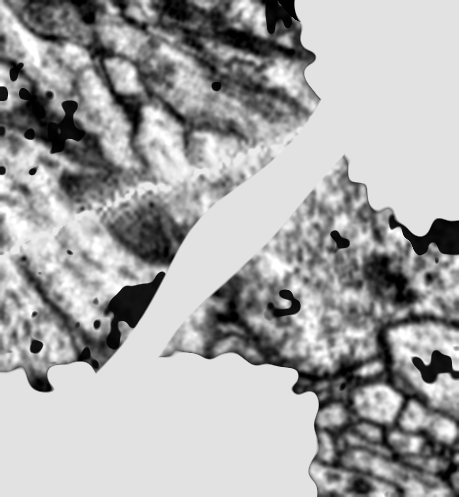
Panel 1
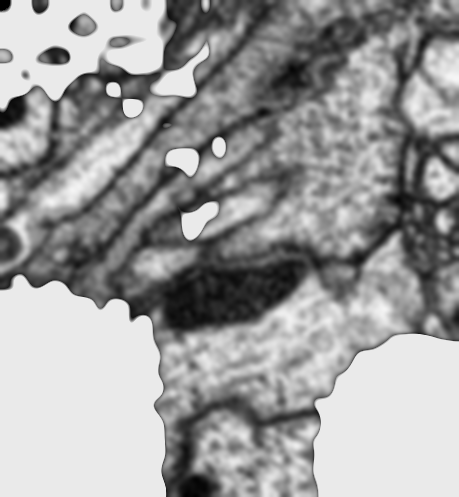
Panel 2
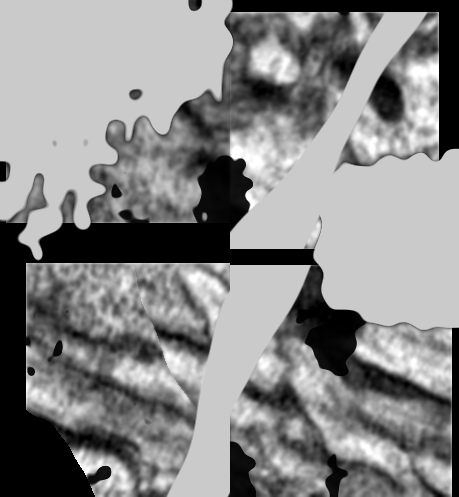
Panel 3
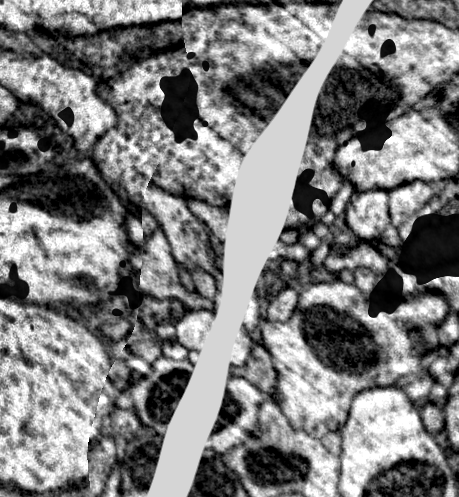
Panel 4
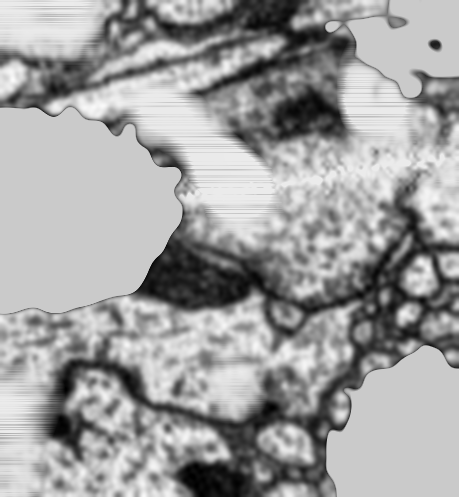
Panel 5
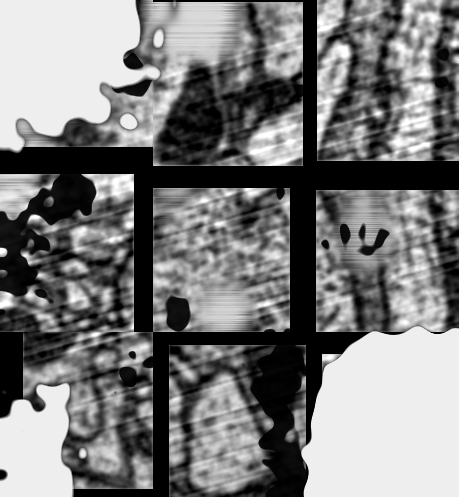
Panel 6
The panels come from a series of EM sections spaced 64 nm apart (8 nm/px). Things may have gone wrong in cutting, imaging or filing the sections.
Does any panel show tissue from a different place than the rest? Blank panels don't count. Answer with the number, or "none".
none

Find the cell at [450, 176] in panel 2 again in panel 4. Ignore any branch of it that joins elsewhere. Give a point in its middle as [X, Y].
[369, 216]

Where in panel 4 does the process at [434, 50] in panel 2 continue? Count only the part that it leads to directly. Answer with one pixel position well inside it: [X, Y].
[417, 146]

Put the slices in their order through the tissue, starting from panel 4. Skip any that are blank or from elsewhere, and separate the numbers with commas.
4, 6, 1, 3, 5, 2

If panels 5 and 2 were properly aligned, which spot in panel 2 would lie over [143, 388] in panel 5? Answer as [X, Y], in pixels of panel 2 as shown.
[251, 413]

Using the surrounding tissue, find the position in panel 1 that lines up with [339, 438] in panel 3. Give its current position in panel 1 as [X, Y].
[78, 68]

